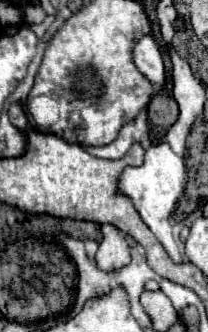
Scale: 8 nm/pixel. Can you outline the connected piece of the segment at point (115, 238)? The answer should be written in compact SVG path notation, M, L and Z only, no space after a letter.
M100 225L100 231L104 235L98 253L96 253L96 265L102 271L118 271L130 263L130 247L122 233L114 225Z

